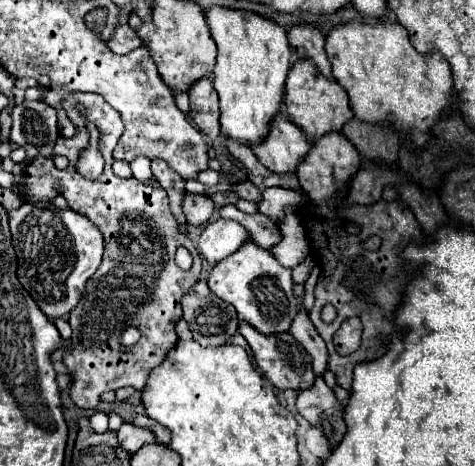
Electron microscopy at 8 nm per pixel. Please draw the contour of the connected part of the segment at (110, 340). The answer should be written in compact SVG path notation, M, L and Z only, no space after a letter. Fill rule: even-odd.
M79 133L71 139L59 137L53 147L53 157L67 157L67 169L57 169L53 157L39 155L23 169L23 179L25 197L33 203L55 199L59 193L53 179L59 179L63 185L61 195L71 209L91 219L105 239L103 263L93 279L89 279L81 303L69 313L73 337L63 357L63 363L73 373L71 399L81 409L95 409L105 391L117 391L127 385L141 391L151 371L159 367L175 347L175 325L183 315L181 299L199 281L201 255L189 235L181 233L169 209L169 197L157 179L149 183L141 183L135 177L121 179L111 171L111 159L107 159L99 179L83 177L77 171L77 161L87 145L87 133ZM181 245L193 255L193 267L189 271L179 269L175 263L175 249ZM127 327L135 327L141 333L141 339L129 347L121 343L121 335Z

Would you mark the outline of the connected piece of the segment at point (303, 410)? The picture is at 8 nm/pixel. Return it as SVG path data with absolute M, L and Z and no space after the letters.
M317 375L313 387L301 389L297 393L297 411L313 425L319 423L321 413L327 413L333 417L335 425L335 441L339 441L339 435L345 433L345 423L341 423L341 403L335 397L333 389L325 383L323 375Z

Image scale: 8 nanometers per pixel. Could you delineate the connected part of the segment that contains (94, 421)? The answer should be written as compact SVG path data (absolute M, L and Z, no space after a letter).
M97 411L97 413L93 413L93 415L89 417L89 421L91 421L93 431L103 433L103 431L107 431L107 425L109 425L109 415L107 415L107 413L103 413L103 411Z

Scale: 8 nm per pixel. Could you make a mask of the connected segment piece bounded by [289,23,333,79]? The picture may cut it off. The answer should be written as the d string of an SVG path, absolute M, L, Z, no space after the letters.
M299 23L299 25L291 25L289 27L289 43L293 47L293 51L299 57L309 57L315 61L315 65L319 67L319 71L327 77L333 79L331 75L331 63L325 55L325 37L323 33L309 23Z

